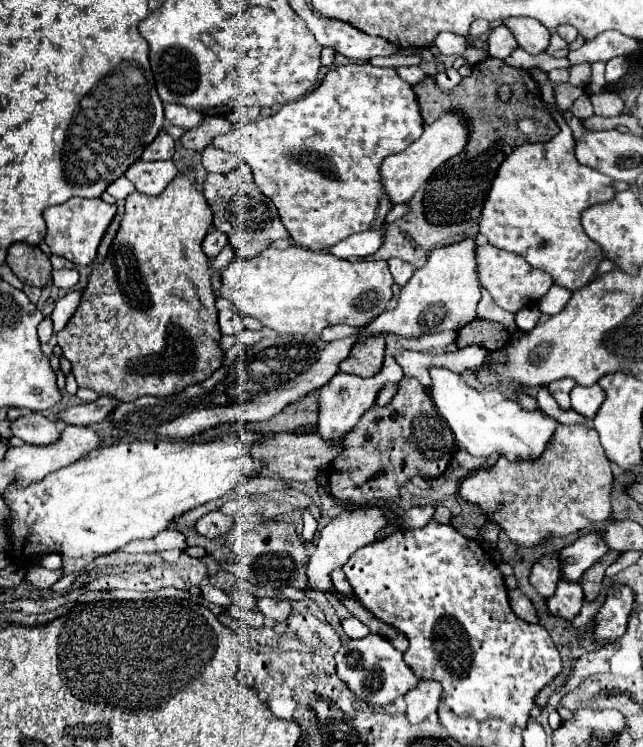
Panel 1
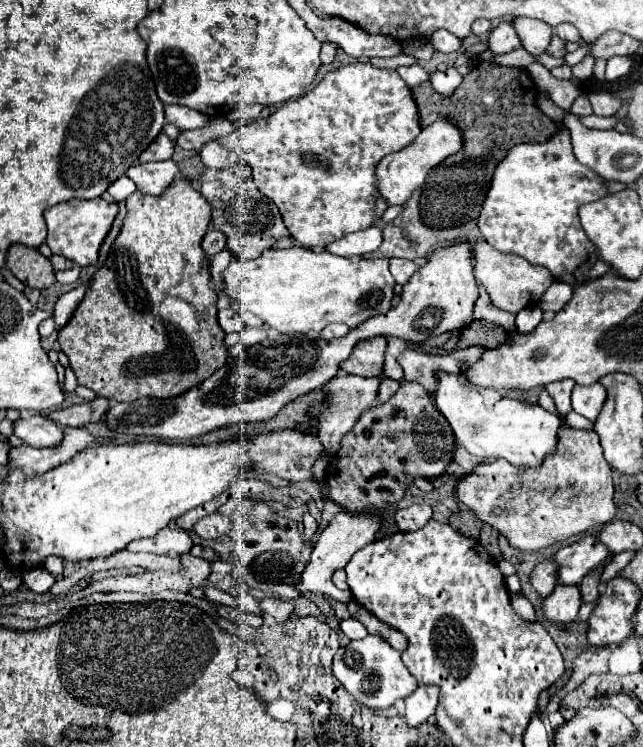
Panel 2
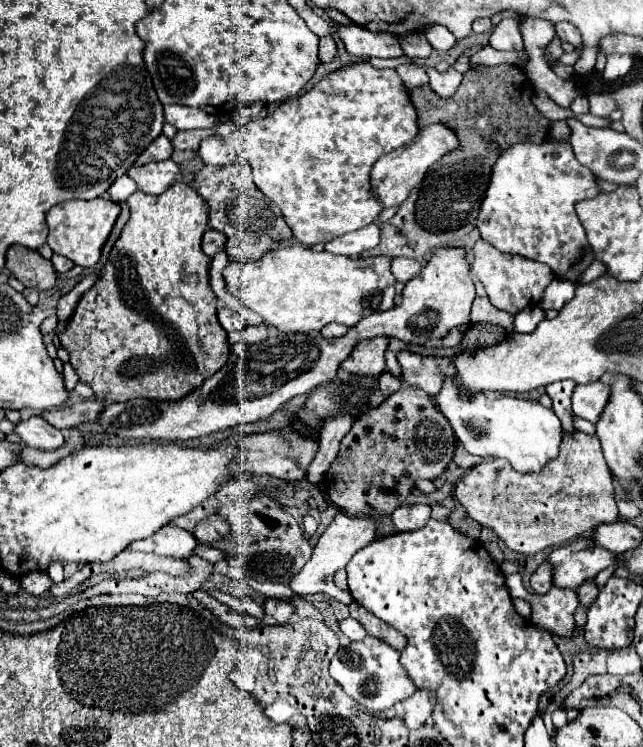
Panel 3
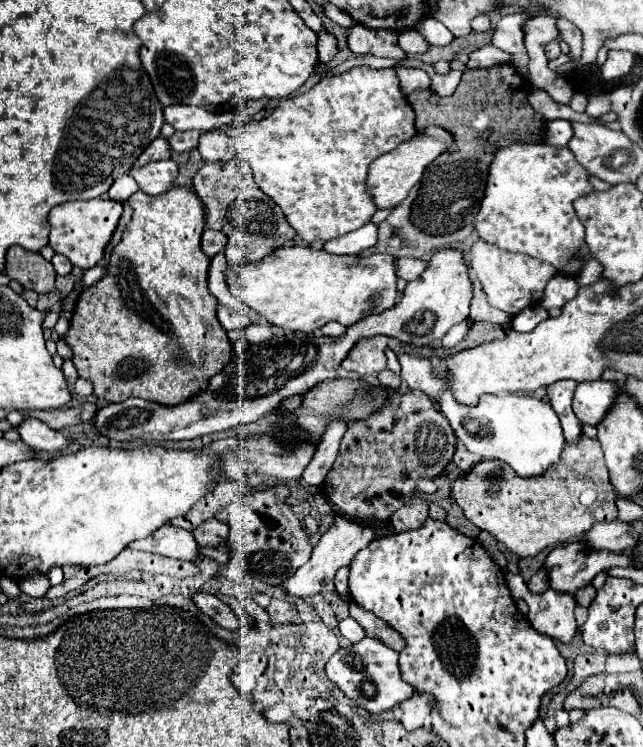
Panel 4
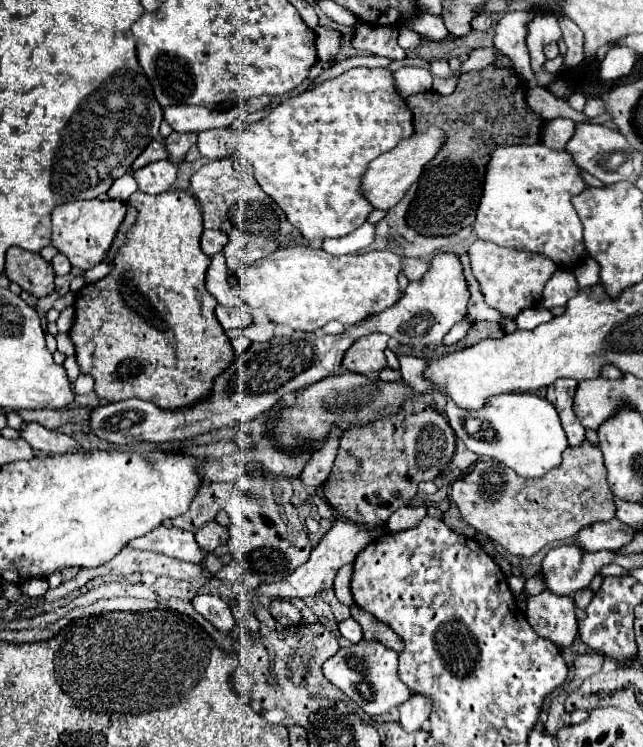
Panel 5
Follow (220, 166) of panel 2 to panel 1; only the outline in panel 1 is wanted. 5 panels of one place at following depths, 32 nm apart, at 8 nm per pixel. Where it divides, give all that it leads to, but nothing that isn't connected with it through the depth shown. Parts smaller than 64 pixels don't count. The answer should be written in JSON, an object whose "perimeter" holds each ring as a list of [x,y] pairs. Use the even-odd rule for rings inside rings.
{"perimeter":[[[210,144],[210,146],[206,146],[202,150],[202,164],[204,164],[204,168],[208,172],[228,174],[228,172],[232,172],[240,164],[240,160],[236,160],[236,156],[232,156],[232,154],[220,152],[218,148],[212,148],[212,144]]]}

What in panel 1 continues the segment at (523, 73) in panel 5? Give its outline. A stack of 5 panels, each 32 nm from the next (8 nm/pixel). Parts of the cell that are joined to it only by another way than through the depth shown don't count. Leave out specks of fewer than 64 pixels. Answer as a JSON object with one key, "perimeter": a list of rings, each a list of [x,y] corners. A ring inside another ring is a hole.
{"perimeter":[[[496,26],[496,28],[490,32],[490,36],[488,36],[488,46],[490,46],[488,52],[490,52],[492,58],[504,60],[506,56],[510,56],[510,52],[512,52],[518,44],[516,44],[514,36],[508,32],[508,28]]]}

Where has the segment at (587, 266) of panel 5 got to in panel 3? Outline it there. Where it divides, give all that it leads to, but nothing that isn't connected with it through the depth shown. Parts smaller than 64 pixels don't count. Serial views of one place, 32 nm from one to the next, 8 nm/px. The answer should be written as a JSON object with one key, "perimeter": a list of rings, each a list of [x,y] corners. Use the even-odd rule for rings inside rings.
{"perimeter":[[[594,260],[594,262],[588,266],[588,272],[584,272],[584,280],[580,280],[580,282],[592,282],[592,280],[600,278],[602,274],[606,274],[606,266],[604,266],[600,260]]]}

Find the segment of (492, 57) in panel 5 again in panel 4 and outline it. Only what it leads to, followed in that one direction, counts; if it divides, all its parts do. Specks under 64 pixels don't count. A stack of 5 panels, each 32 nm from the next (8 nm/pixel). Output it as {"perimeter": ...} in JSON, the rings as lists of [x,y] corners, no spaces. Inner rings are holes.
{"perimeter":[[[484,46],[470,54],[468,68],[484,68],[484,66],[496,66],[496,64],[512,64],[512,56],[508,52],[500,52],[498,48]]]}

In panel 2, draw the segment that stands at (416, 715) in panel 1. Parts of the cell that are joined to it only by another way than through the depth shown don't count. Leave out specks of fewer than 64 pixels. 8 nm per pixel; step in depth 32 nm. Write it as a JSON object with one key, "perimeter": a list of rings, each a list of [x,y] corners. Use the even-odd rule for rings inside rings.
{"perimeter":[[[420,684],[404,702],[406,702],[406,720],[410,726],[418,726],[426,722],[438,706],[440,688],[432,684]]]}

